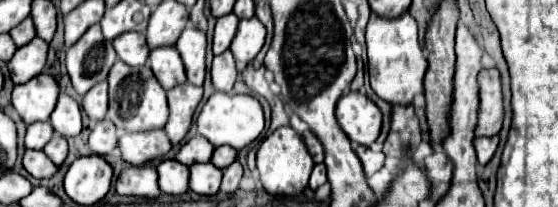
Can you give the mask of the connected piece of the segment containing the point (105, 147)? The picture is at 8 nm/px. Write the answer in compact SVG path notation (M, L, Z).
M103 119L103 121L97 121L91 129L91 135L89 135L89 147L93 153L97 155L109 155L115 147L117 147L117 129L115 125L109 121L109 119Z

